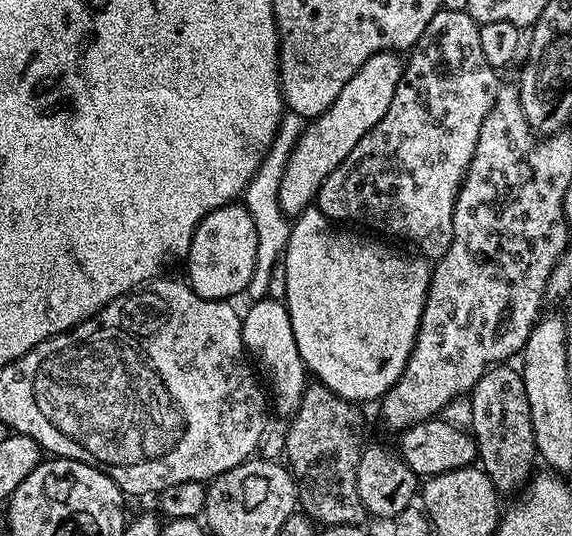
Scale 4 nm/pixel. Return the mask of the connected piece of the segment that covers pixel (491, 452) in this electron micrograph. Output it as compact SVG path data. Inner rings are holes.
M498 364L489 369L475 384L468 395L471 404L471 433L477 442L477 462L491 480L498 495L513 496L528 483L535 473L539 455L535 448L535 428L531 428L531 407L527 405L527 388L523 388L520 369L509 364Z

